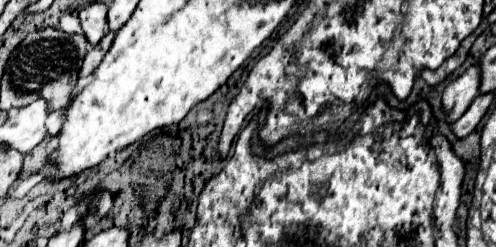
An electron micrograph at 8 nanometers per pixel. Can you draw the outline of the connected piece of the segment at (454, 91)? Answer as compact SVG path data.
M470 66L460 78L456 78L450 86L442 92L442 110L446 114L446 122L456 122L464 110L470 106L470 102L478 96L480 88L480 70Z

